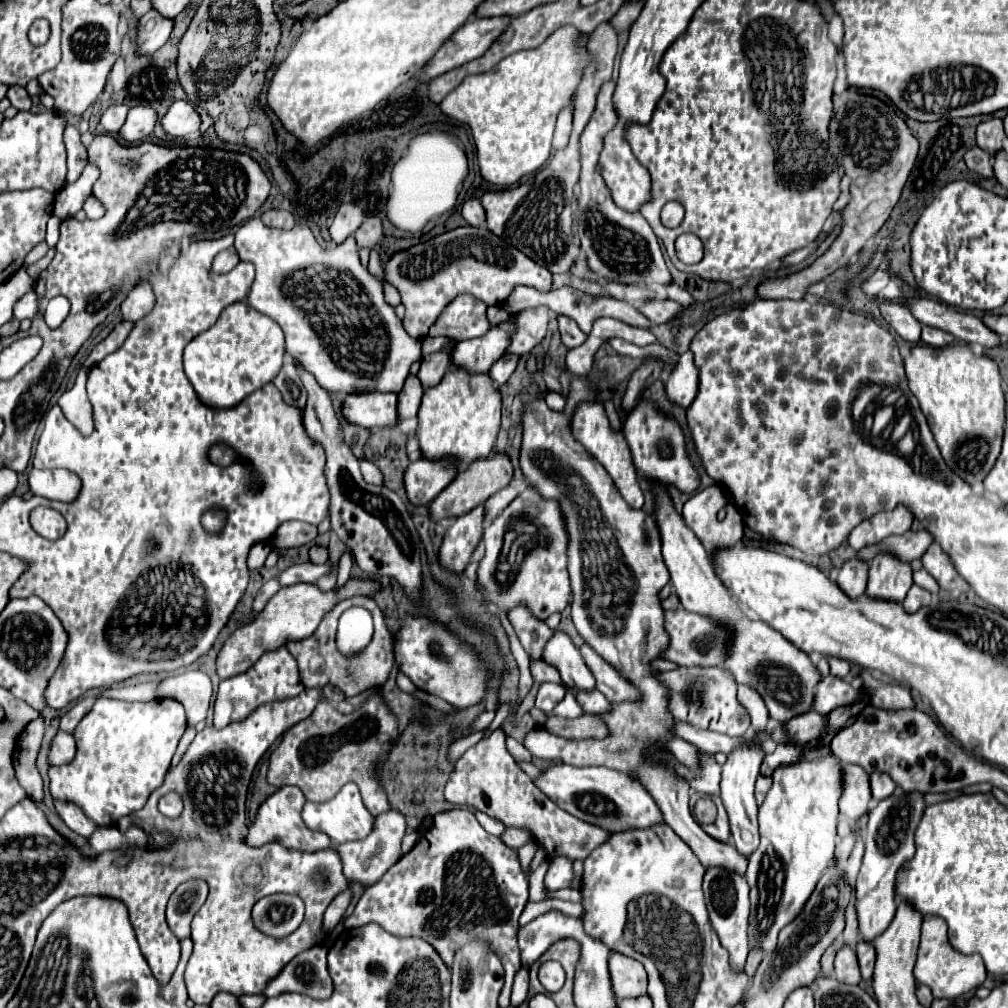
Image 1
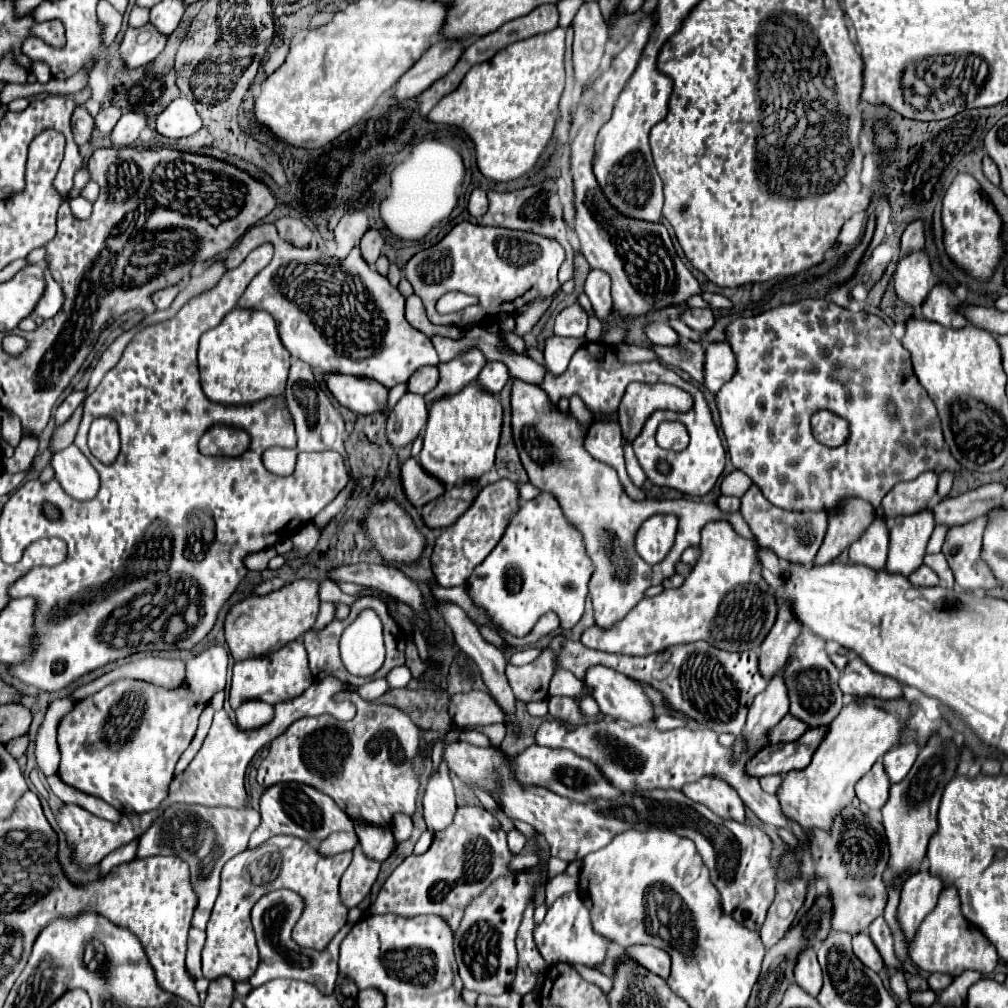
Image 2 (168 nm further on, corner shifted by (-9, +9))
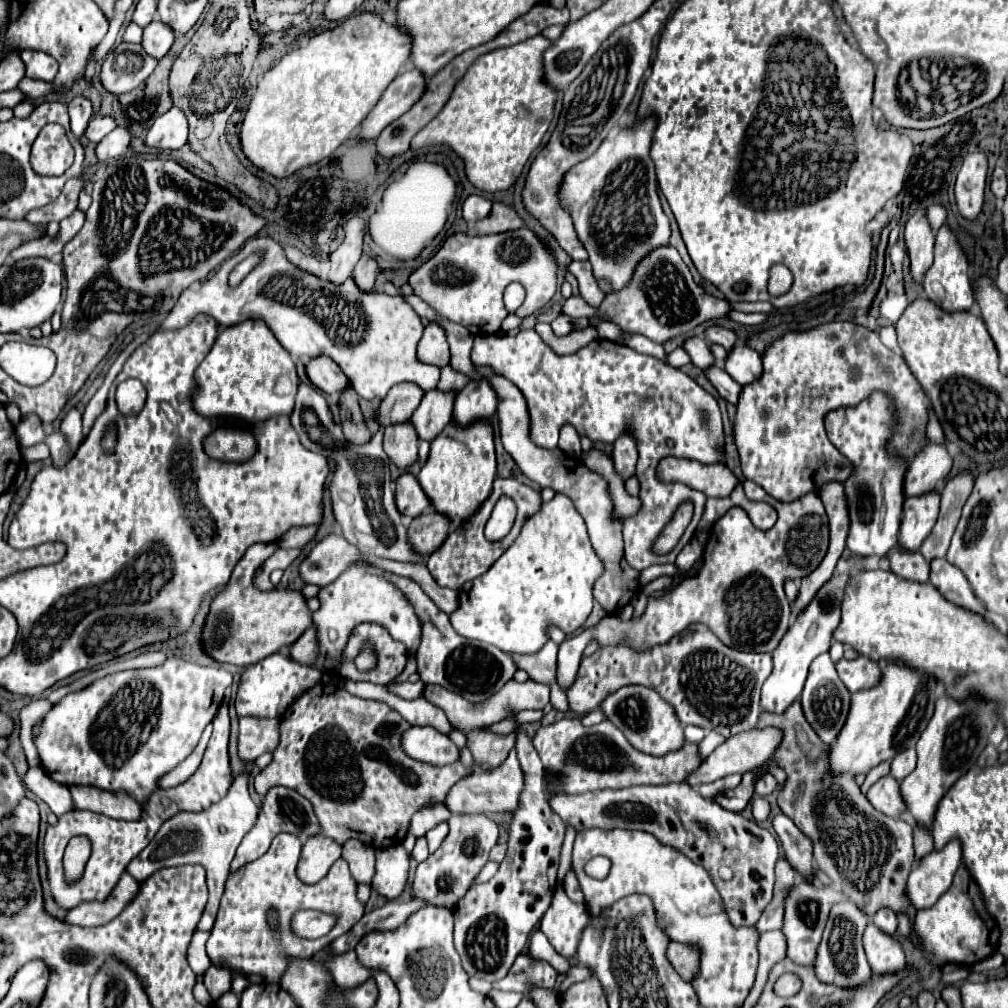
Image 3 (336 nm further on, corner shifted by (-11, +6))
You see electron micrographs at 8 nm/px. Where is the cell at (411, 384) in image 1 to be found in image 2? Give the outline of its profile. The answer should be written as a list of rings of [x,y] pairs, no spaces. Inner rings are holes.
[[[409,392],[397,402],[387,418],[387,440],[391,448],[399,450],[419,436],[427,422],[427,406],[421,396],[409,396]]]

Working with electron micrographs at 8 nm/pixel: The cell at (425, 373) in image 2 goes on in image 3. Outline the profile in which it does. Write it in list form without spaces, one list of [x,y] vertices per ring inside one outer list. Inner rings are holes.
[[[415,383],[395,385],[387,393],[387,397],[381,401],[379,411],[377,411],[377,421],[381,425],[409,421],[413,411],[421,403],[421,397],[423,397],[423,391],[419,391],[419,387]]]

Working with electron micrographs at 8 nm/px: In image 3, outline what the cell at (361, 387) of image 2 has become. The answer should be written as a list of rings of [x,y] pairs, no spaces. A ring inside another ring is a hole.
[[[325,355],[309,359],[305,363],[305,369],[311,383],[327,395],[341,395],[347,389],[351,389],[351,381],[343,375],[339,365]]]

